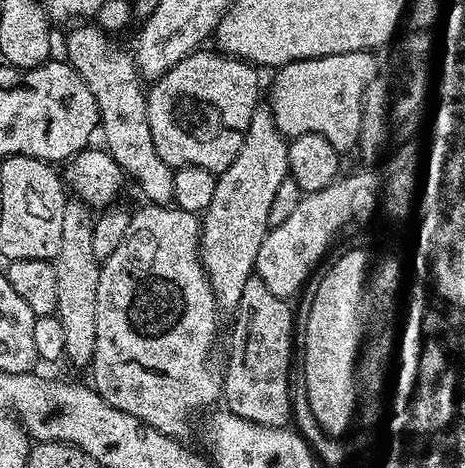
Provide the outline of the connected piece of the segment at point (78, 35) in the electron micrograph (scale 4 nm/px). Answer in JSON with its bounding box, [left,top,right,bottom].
[65,21,175,204]

